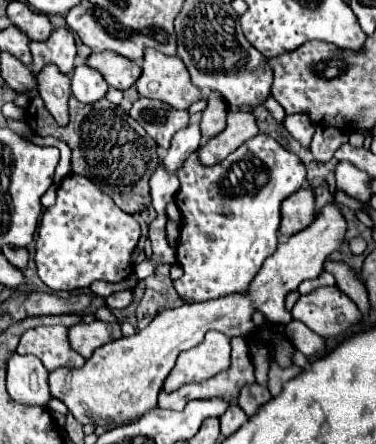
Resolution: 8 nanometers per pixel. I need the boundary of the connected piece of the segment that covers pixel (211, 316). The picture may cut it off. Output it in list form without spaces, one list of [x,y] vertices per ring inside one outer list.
[[[325,205],[321,215],[317,215],[317,219],[303,231],[291,235],[289,239],[281,241],[281,245],[277,247],[277,251],[263,263],[261,271],[253,277],[249,289],[245,293],[233,293],[227,297],[219,297],[219,299],[211,299],[211,301],[203,301],[203,303],[183,303],[181,307],[173,307],[167,311],[161,311],[145,329],[137,331],[133,337],[123,337],[123,339],[115,339],[103,347],[99,347],[91,359],[87,359],[87,363],[79,369],[73,369],[67,373],[67,369],[59,369],[59,371],[51,371],[49,373],[49,391],[51,397],[57,397],[59,401],[63,401],[67,405],[67,409],[73,413],[73,417],[79,423],[91,423],[91,421],[115,421],[115,423],[123,423],[127,419],[137,419],[139,415],[151,411],[157,407],[157,393],[163,387],[165,377],[171,373],[171,369],[175,367],[175,361],[179,357],[179,353],[199,345],[205,337],[207,331],[215,329],[221,331],[229,337],[249,337],[255,333],[255,323],[253,323],[253,313],[259,311],[265,315],[267,321],[271,323],[281,323],[287,325],[291,321],[291,313],[285,309],[285,297],[295,291],[299,287],[301,281],[305,279],[315,279],[321,269],[325,259],[339,249],[339,245],[343,243],[345,237],[345,229],[347,229],[347,221],[343,219],[341,211],[335,205]]]

